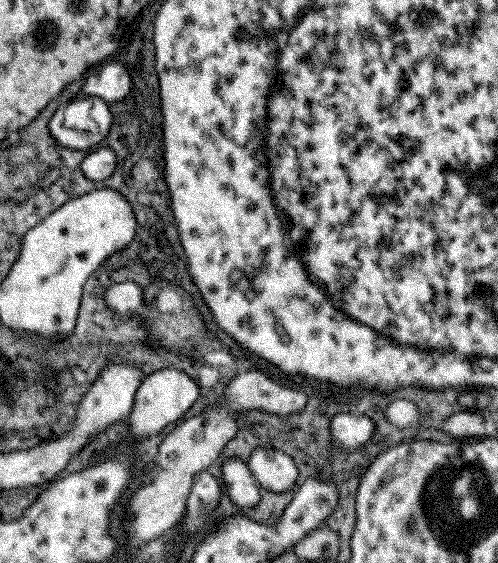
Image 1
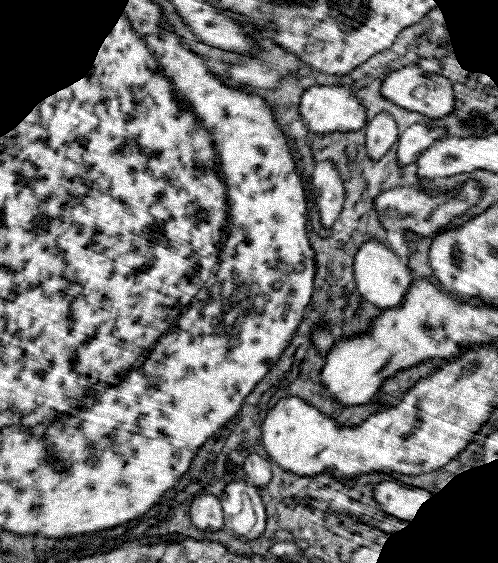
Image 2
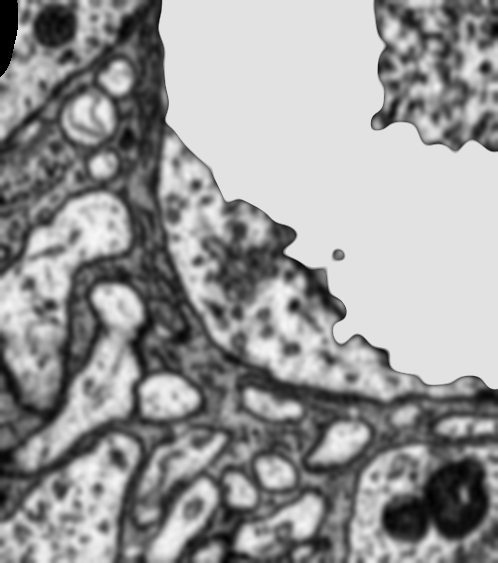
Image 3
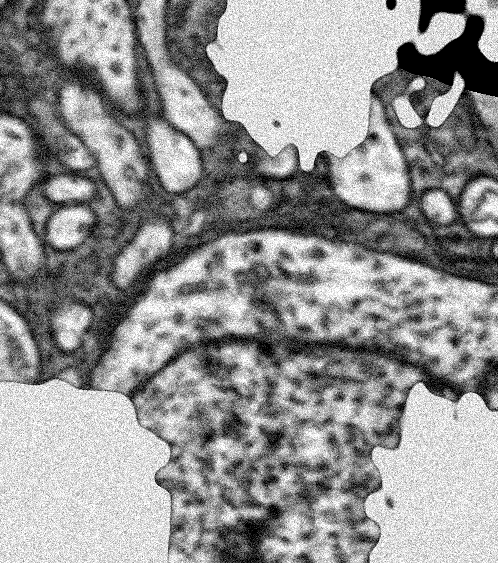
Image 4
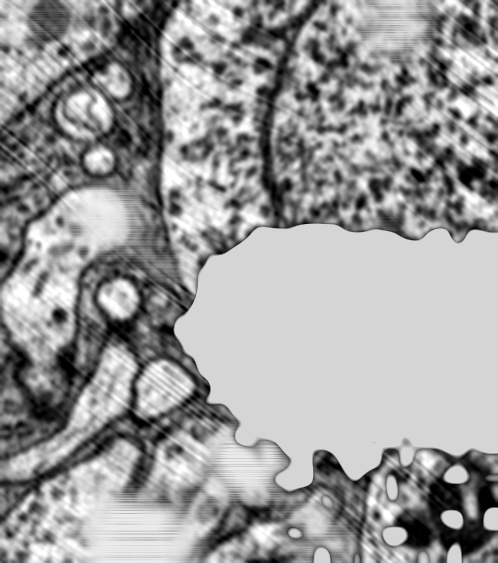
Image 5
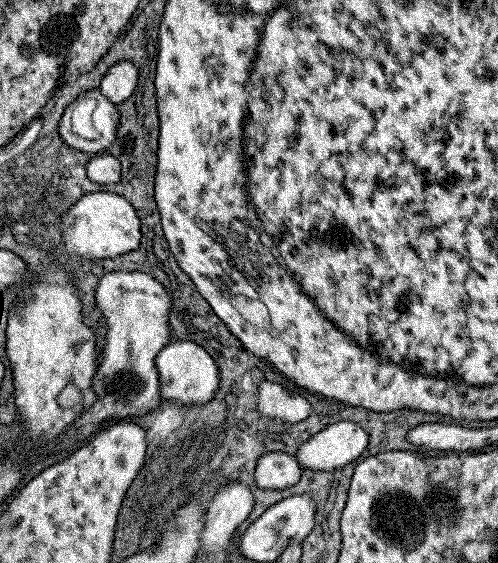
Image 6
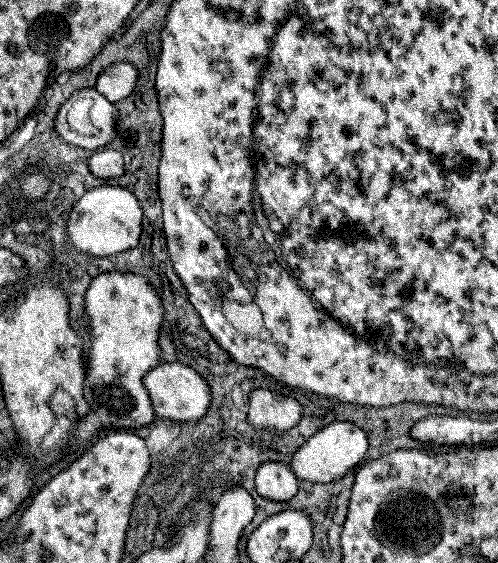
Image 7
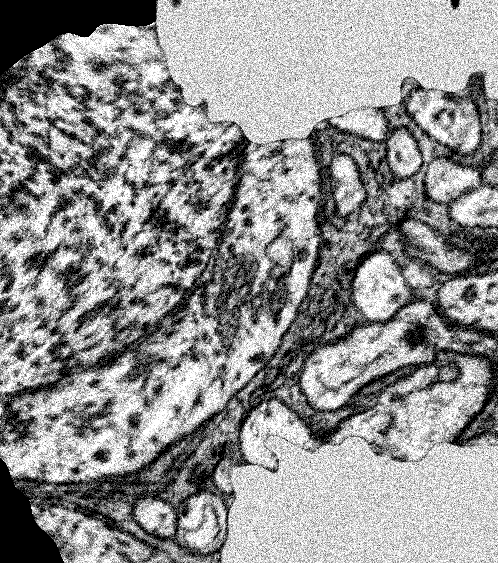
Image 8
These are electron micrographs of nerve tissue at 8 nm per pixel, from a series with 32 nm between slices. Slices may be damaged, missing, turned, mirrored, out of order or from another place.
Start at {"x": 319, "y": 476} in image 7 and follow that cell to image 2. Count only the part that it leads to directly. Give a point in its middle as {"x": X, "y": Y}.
{"x": 326, "y": 109}

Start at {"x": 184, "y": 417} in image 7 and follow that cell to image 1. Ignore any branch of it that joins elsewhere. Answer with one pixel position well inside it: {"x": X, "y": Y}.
{"x": 168, "y": 395}

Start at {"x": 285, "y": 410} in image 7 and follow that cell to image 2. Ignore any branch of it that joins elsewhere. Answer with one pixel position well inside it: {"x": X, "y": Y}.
{"x": 331, "y": 195}

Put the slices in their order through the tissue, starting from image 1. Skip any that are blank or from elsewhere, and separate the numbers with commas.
1, 4, 5, 3, 2, 8, 6, 7

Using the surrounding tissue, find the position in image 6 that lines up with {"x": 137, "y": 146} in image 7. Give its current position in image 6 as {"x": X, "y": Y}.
{"x": 135, "y": 153}

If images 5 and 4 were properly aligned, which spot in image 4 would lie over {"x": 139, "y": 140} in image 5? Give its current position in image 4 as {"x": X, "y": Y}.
{"x": 450, "y": 252}

